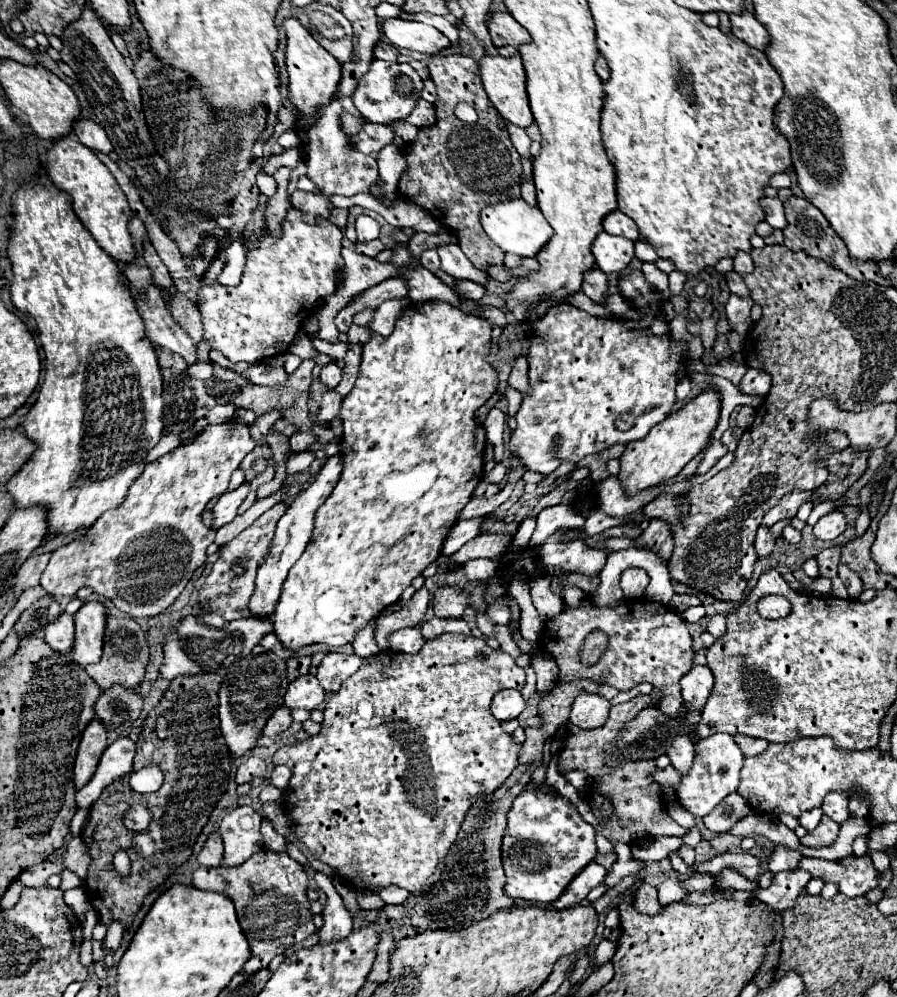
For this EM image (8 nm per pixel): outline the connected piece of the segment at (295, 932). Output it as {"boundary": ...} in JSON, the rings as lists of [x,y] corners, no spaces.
{"boundary":[[[262,848],[252,854],[244,864],[234,868],[200,866],[194,872],[192,884],[200,890],[226,894],[234,902],[238,922],[252,950],[252,956],[242,966],[244,974],[254,974],[266,968],[276,954],[284,954],[288,946],[298,944],[316,932],[316,926],[312,924],[310,902],[306,898],[308,874],[302,864],[292,860],[286,852],[276,854]]]}

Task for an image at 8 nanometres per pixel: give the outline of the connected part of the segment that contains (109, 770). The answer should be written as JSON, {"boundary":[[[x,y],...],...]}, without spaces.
{"boundary":[[[128,736],[116,738],[104,750],[100,764],[98,764],[94,776],[90,778],[90,782],[76,792],[78,808],[90,808],[98,800],[98,794],[102,794],[104,786],[114,782],[114,778],[128,774],[132,770],[134,752],[136,752],[136,744]]]}

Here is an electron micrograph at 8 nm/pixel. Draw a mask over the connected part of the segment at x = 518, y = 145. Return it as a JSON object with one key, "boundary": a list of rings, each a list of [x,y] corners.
{"boundary":[[[508,124],[508,134],[510,134],[510,140],[512,140],[514,148],[518,150],[518,154],[520,154],[522,158],[530,158],[528,148],[530,148],[530,142],[532,142],[532,140],[530,140],[528,134],[524,132],[524,128],[514,126],[514,124]]]}

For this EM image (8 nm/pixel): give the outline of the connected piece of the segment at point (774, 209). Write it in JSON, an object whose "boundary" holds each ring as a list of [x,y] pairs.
{"boundary":[[[764,198],[762,202],[764,208],[764,214],[766,214],[766,222],[772,226],[772,228],[784,228],[786,226],[786,218],[784,218],[784,208],[782,208],[782,202],[778,198]]]}

